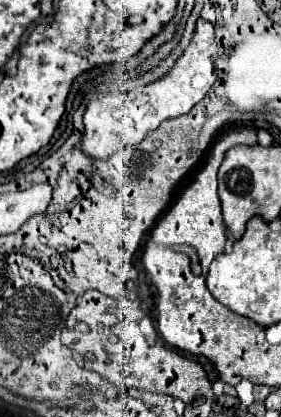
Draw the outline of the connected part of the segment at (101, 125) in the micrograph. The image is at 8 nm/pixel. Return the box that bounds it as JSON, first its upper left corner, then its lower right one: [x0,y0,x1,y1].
[79,19,217,159]

